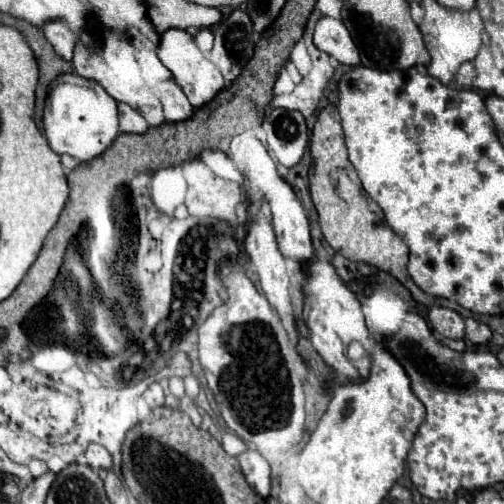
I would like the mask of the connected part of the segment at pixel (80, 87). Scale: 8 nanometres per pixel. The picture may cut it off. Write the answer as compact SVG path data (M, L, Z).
M61 74L49 86L43 126L53 152L71 154L79 162L89 162L107 146L111 146L111 142L119 134L117 100L111 98L107 90L93 80L81 78L77 74Z

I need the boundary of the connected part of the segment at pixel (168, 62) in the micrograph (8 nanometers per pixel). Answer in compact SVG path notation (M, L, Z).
M169 28L169 30L161 32L159 44L157 44L157 58L173 74L173 80L181 86L181 90L185 92L185 96L189 98L189 102L195 108L207 104L225 86L225 80L223 80L221 72L217 70L217 66L213 66L213 62L205 54L201 54L201 50L195 44L195 38L187 30Z

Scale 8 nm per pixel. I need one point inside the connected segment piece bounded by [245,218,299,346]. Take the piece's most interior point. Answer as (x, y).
(260, 244)

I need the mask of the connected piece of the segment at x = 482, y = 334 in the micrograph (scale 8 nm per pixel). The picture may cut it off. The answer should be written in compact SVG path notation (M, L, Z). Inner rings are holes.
M475 318L465 320L465 336L473 344L487 344L491 340L491 328L483 322L477 322Z

